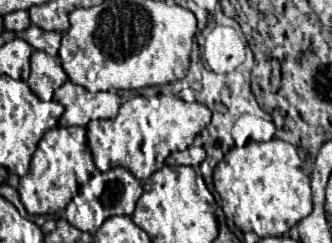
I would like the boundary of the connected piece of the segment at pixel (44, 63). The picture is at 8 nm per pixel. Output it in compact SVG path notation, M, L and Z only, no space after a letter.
M33 50L33 54L31 54L31 76L27 80L29 88L41 100L51 100L53 92L63 82L67 82L67 74L63 72L59 58L53 58L41 50Z

